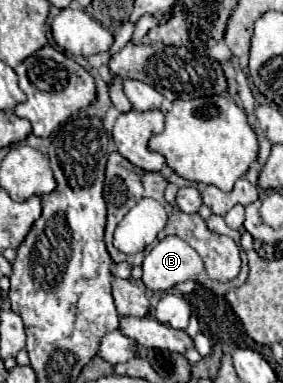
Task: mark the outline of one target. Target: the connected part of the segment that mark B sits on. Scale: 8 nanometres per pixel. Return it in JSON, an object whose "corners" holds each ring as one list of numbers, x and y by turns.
{"corners":[[166,236,166,238,162,238,162,240,144,256,142,270,144,270,142,282,144,282,144,286,146,286,148,290,152,290,152,292,166,292,166,290,174,288,174,286,180,284,180,282,194,280,194,282,202,284,204,288,212,290,214,294,226,296,228,290,234,290,234,288,238,288,238,286,242,286,242,284,246,282,246,278,248,278,248,258,246,258,246,252,242,250,242,270,240,270,240,274,238,274,236,280,226,282,226,284,214,282,214,280,208,278,208,274,206,274,206,270,204,270,204,264,202,264,202,258,194,252,194,248,190,248,190,246,188,246,184,240,180,240,178,236]]}

